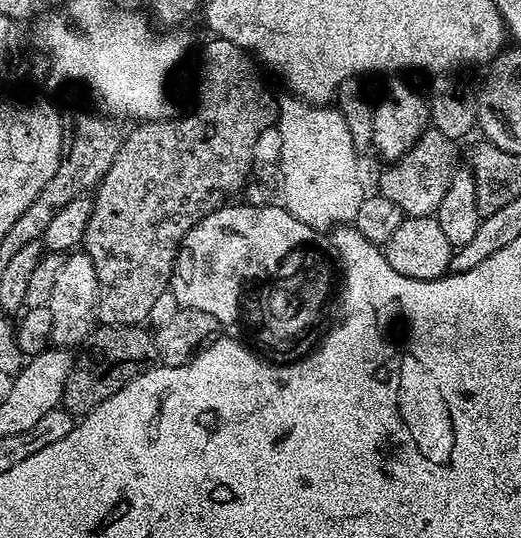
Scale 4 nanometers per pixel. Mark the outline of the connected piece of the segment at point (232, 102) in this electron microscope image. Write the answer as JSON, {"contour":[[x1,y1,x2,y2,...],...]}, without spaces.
{"contour":[[216,36,208,39,210,42,201,50,201,79,198,80,197,86,197,107,190,112,186,118,174,116,168,120,145,120,133,131,126,133,121,139,121,147,117,153,117,159,111,164,111,168,105,173,105,179,96,187,92,195,93,207,91,208,91,220,87,220,87,232,83,243,84,253,91,256,95,264,97,273,97,308,96,317,106,326,140,326,146,320,145,317,152,312,157,306,157,301,161,297,166,297,169,290,169,281,173,275,173,264,177,261,177,251,181,249,181,242,187,236,187,232,195,224,199,224,201,218,206,218,211,212,220,210,226,205,227,200,232,194,237,194,246,189,250,181,249,169,253,166,253,149,257,146,257,141,261,138,261,133,265,129,272,127,277,120,278,103,273,102,271,95,265,91,265,86,261,83,261,78,257,75,254,59,249,51,244,50,242,46,236,46,231,40,223,40]]}

